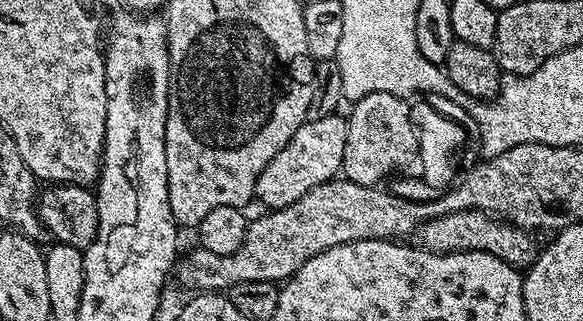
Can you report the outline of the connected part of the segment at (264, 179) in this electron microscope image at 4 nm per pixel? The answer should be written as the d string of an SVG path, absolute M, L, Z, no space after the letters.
M339 112L329 114L323 119L313 119L304 122L301 128L297 128L297 132L293 132L289 144L285 144L285 148L281 148L281 152L277 152L277 156L273 156L273 160L269 160L269 164L265 164L261 176L257 176L255 198L258 201L263 201L267 210L280 210L289 204L293 204L301 196L305 196L305 192L317 188L317 184L331 181L343 168L346 135L347 120Z

